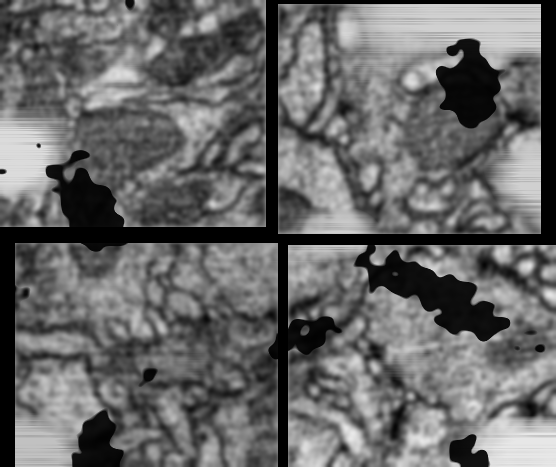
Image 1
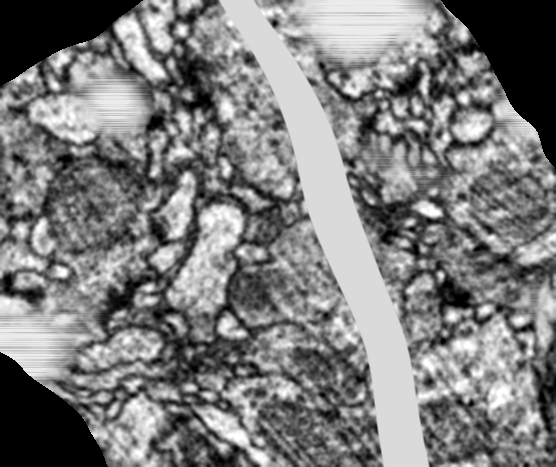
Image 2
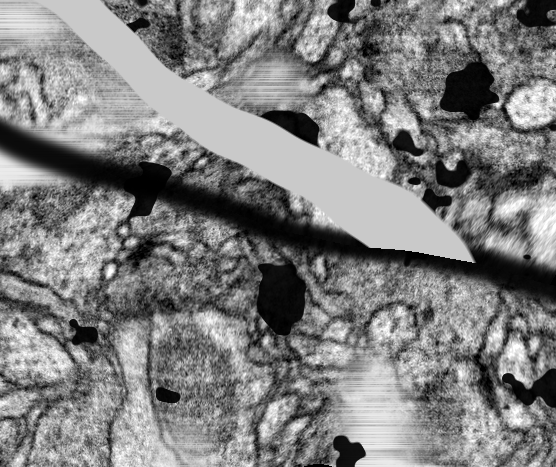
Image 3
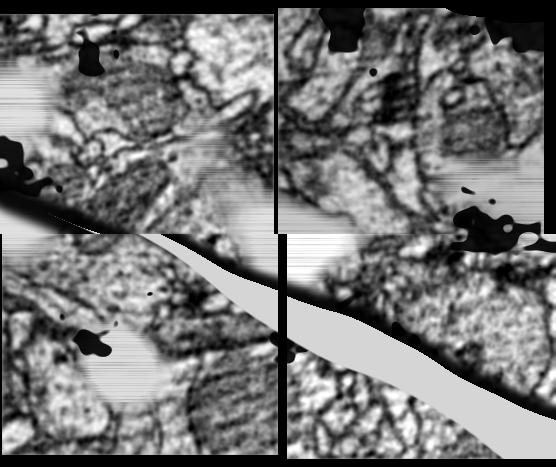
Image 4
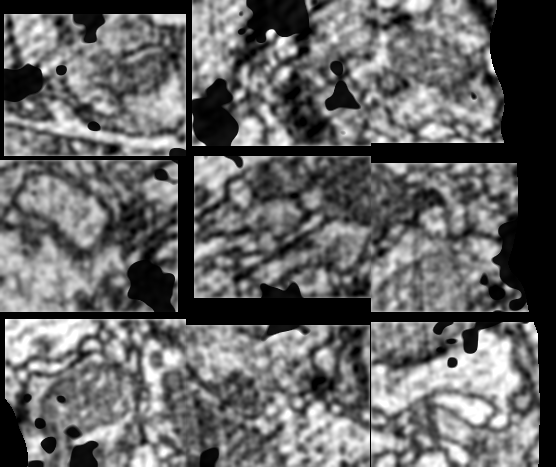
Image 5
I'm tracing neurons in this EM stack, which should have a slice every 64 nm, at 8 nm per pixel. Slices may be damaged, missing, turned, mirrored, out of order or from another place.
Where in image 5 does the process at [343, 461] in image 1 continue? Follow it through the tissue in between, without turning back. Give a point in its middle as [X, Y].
[434, 218]

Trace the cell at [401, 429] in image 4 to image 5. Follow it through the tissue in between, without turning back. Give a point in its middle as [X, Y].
[435, 131]

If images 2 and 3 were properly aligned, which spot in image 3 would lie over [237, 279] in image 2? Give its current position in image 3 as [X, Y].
[282, 200]

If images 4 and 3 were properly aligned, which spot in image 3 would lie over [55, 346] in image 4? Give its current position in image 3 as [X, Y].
[14, 317]

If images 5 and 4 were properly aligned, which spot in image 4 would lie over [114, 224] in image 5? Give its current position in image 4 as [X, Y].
[303, 127]

